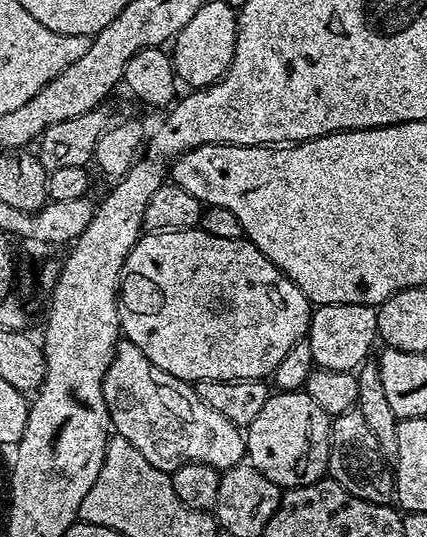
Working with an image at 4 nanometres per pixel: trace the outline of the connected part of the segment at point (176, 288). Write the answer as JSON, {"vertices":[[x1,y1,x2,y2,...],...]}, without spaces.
{"vertices":[[199,229,158,231,145,234,126,257,120,274,120,329,123,338,129,343,138,345,138,349,142,349,142,353,146,353,146,357,150,357,150,361,154,365,158,365,158,369,193,385,201,383,203,379,213,379,214,381,267,380,275,372,278,361,282,361,282,357,286,357,286,353,290,353,291,347,299,339,307,336,308,327,312,323,313,310,313,304,309,303,308,298,302,293,302,289,298,289,298,285,294,285,294,281,290,281,290,277,283,275,278,269,278,265,274,265,274,261,265,257,249,239,214,237]]}

